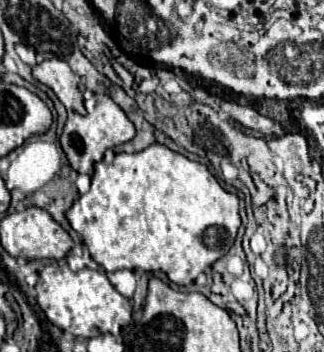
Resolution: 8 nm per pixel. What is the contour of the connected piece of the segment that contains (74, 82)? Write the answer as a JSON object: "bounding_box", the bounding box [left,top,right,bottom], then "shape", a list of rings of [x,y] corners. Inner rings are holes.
{"bounding_box":[32,56,84,110],"shape":[[[57,56],[44,60],[38,66],[34,66],[32,76],[38,82],[46,84],[48,88],[52,88],[54,94],[58,96],[58,100],[68,110],[72,110],[72,104],[74,104],[76,94],[84,90],[80,78],[70,70],[70,66],[68,66],[68,63],[64,59]]]}

